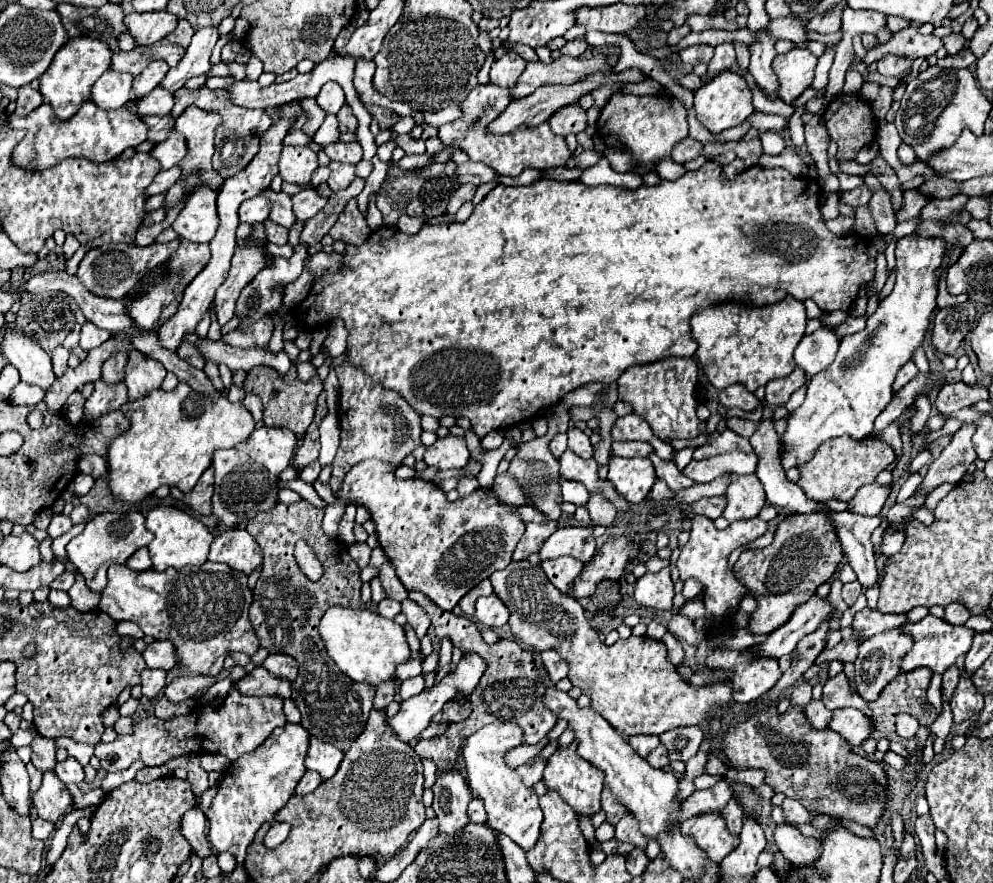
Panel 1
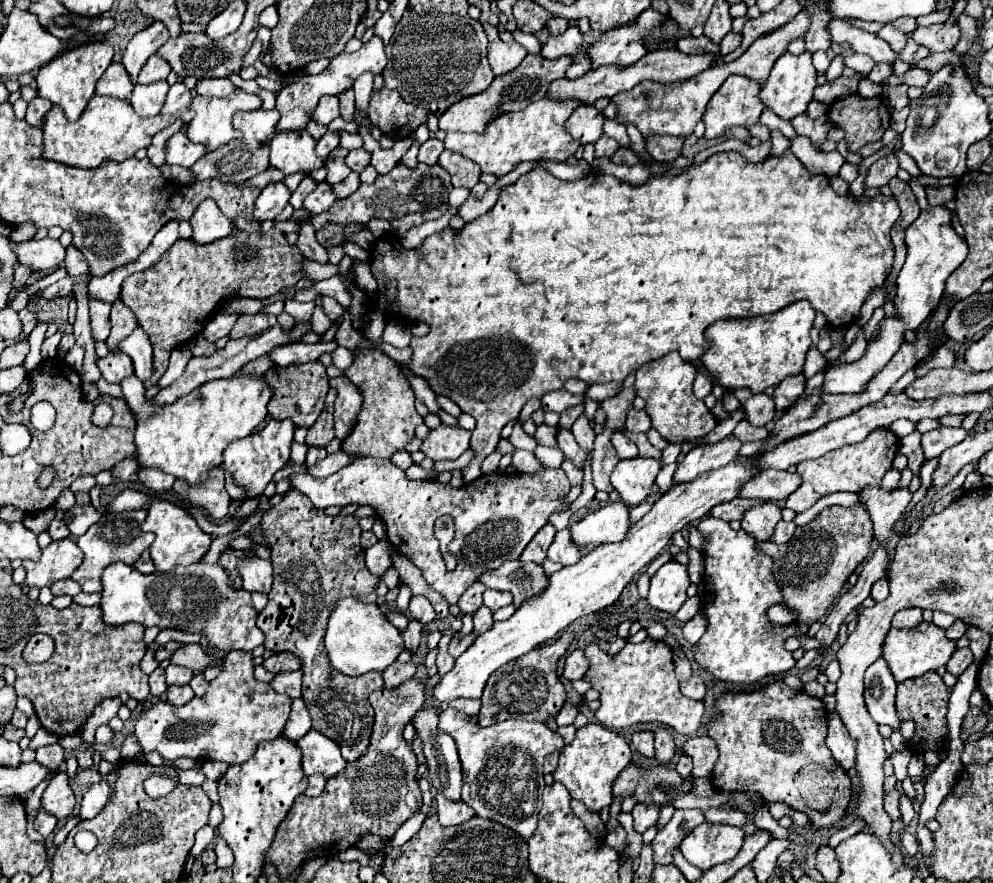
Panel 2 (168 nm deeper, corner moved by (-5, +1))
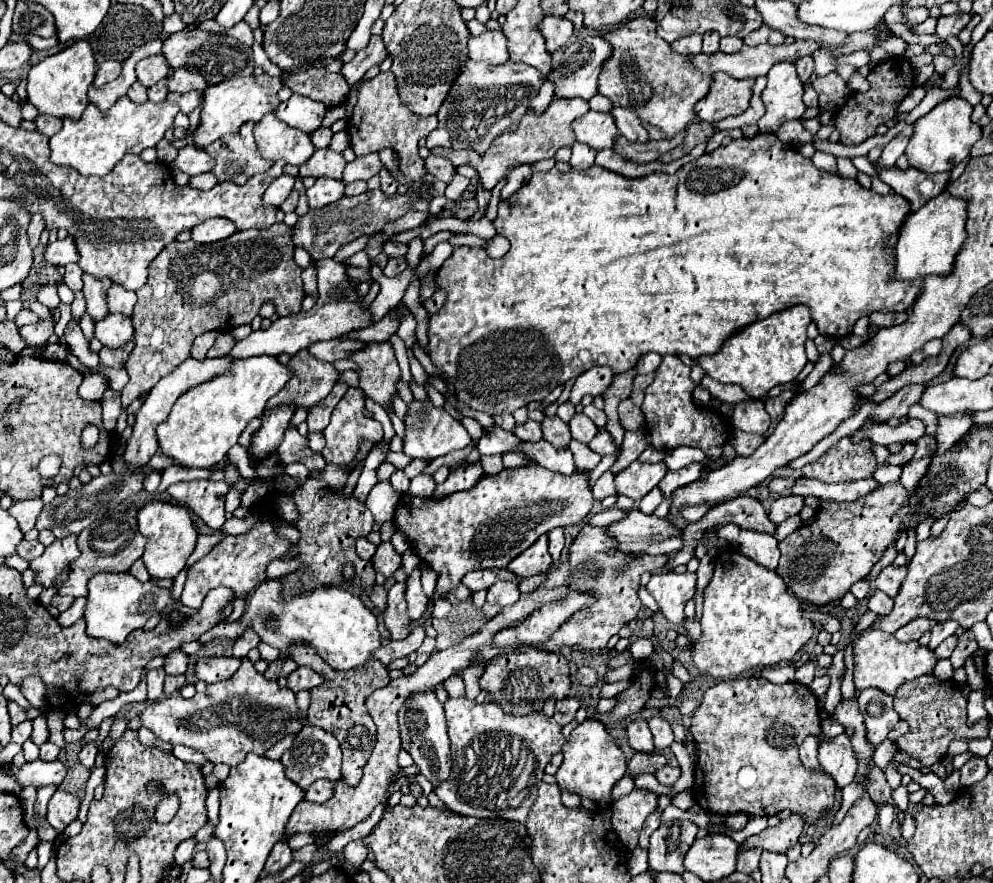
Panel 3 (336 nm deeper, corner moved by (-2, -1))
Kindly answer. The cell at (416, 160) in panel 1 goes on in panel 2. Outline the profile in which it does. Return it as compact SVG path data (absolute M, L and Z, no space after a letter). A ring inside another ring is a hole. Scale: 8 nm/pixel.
M445 150L439 158L439 164L451 174L451 182L455 186L463 186L463 188L471 190L479 182L479 176L481 176L479 166L459 154Z

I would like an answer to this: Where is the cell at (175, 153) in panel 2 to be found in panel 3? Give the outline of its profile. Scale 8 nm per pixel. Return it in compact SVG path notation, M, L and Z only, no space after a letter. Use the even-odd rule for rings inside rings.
M184 146L178 150L178 156L170 162L172 170L182 170L188 176L196 176L202 172L210 172L214 168L214 160L202 148Z

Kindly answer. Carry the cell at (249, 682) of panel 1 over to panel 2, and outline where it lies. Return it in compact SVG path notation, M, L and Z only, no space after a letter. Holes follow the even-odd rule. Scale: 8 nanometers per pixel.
M279 672L275 676L275 680L271 682L271 686L279 692L279 694L287 694L291 698L299 698L301 696L301 680L303 680L303 672Z

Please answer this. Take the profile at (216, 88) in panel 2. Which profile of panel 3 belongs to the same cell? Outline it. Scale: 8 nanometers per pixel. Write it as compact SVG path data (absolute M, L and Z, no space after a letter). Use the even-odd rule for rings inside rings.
M178 68L172 72L172 78L168 82L168 90L170 92L178 92L178 94L186 94L192 90L204 92L208 88L208 82L204 78L196 78L194 72L188 72L184 68Z

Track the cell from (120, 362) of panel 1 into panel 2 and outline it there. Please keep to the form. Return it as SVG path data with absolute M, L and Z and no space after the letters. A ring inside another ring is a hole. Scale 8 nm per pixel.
M121 300L113 302L113 310L111 310L111 326L113 326L113 330L111 330L109 338L107 338L107 346L109 346L111 352L119 352L119 350L115 350L115 348L117 348L117 342L123 340L123 338L137 326L135 314L129 312L129 308L127 308Z

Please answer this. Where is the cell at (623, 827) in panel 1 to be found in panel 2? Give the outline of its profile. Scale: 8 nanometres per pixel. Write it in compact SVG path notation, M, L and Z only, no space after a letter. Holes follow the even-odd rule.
M635 804L635 808L631 810L633 816L633 828L637 832L645 832L649 826L657 824L659 818L659 806L647 806L647 804Z

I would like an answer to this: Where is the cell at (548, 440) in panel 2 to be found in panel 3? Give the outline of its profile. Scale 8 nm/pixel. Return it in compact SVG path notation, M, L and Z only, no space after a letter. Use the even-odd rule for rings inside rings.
M528 420L526 424L522 426L516 426L514 428L514 434L520 438L520 440L526 440L526 442L540 442L542 440L542 428L538 422L534 420Z

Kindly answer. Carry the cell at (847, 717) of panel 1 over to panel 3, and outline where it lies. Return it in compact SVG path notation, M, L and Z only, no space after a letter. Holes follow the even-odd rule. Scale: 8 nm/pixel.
M846 734L822 740L818 746L818 762L836 780L838 788L850 784L858 770L856 758L852 756L850 738Z

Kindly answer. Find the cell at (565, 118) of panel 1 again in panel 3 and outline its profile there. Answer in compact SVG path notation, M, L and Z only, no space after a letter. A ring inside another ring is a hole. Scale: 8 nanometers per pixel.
M588 112L572 122L572 130L576 134L576 140L582 144L588 144L594 150L612 148L614 138L620 134L612 114L602 112Z

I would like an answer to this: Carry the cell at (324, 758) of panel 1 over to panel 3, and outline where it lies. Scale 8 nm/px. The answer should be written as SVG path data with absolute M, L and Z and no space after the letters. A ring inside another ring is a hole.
M306 724L306 726L298 732L292 748L290 748L288 752L284 752L284 756L282 756L280 760L282 760L284 766L286 766L286 776L288 776L292 782L296 782L300 788L304 788L304 790L306 790L312 782L316 782L318 778L326 778L326 780L336 782L336 780L342 776L342 774L340 774L342 750L340 750L338 740L332 736L332 732L326 732L326 730L316 728L316 726L310 726L310 724Z

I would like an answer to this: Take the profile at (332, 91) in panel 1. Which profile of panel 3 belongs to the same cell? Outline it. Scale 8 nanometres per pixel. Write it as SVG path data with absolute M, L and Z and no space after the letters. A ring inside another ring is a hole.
M292 94L290 100L278 104L278 108L274 110L274 116L292 128L312 134L316 128L322 126L326 112L328 112L328 108L324 104L314 102L300 94Z

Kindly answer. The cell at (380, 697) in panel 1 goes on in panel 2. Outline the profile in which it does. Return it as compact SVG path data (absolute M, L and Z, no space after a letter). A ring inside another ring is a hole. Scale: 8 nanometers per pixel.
M399 660L393 662L393 664L387 666L387 670L383 672L385 688L395 688L395 686L403 684L405 680L413 678L415 672L417 672L417 668L419 668L419 664L415 664L415 662L407 662L407 664L403 664L403 662L399 662Z

